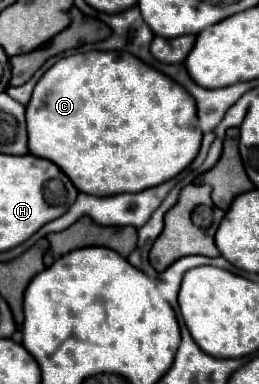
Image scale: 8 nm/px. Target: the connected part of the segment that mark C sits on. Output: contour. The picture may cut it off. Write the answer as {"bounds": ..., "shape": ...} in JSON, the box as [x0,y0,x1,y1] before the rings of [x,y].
{"bounds":[27,50,203,196],"shape":[[[91,50],[57,60],[41,76],[27,104],[27,132],[33,156],[55,162],[79,192],[97,196],[137,192],[177,176],[195,160],[203,136],[193,96],[181,84],[129,52],[111,50]]]}

